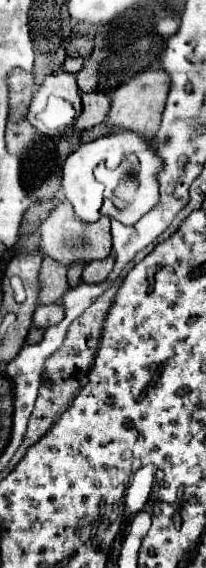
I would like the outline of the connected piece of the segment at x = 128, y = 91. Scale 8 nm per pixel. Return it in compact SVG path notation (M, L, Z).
M149 69L149 71L133 77L131 81L123 83L113 93L113 97L111 97L113 103L111 103L111 111L107 115L107 123L121 127L121 129L137 131L139 135L145 135L147 139L155 139L155 133L159 129L159 123L161 123L163 107L167 101L169 87L171 87L171 79L163 69Z

